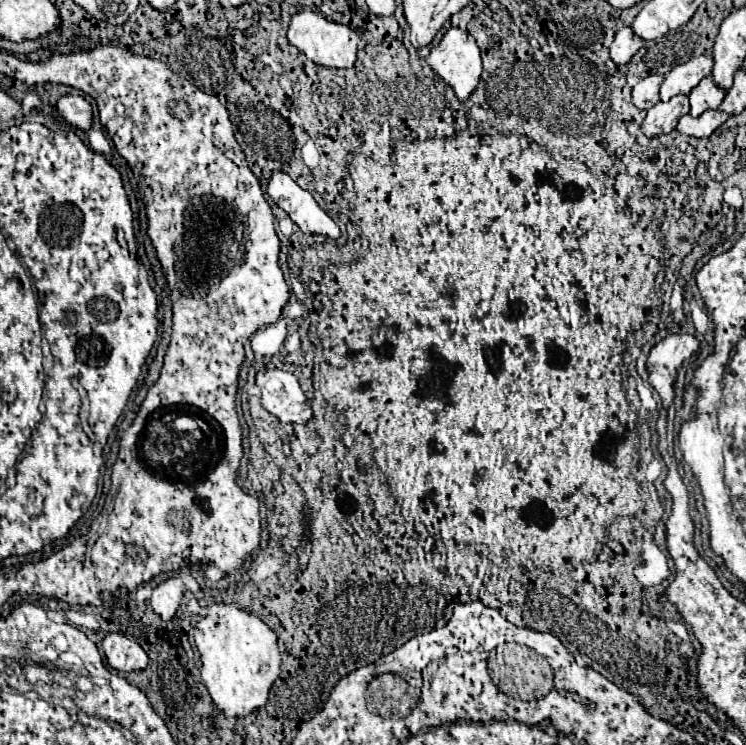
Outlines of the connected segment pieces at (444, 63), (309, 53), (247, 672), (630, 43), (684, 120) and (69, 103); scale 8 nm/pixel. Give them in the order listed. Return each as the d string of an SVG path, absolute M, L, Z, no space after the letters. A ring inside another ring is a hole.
M449 28L441 42L429 52L427 64L455 92L459 100L467 100L479 84L481 54L475 38L459 28Z
M301 10L291 16L287 40L315 64L321 64L325 68L351 68L357 56L359 36L349 26L329 22L321 14L315 14L311 10Z
M213 604L197 624L195 642L203 662L201 682L205 684L213 704L227 718L249 716L265 708L269 690L281 670L281 654L273 630L235 604Z
M629 26L621 28L617 34L615 34L615 40L611 44L611 60L619 66L627 64L631 60L631 56L641 48L643 40L633 36L633 30Z
M707 110L699 118L681 116L677 122L677 132L687 134L687 136L711 136L725 120L729 118L727 112L721 110Z
M67 94L59 98L57 110L65 118L65 122L71 124L73 128L79 128L83 132L91 128L91 120L93 120L91 104L81 94Z

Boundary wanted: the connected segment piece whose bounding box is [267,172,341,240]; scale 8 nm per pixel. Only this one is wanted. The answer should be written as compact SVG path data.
M273 172L267 194L289 214L303 234L319 234L329 240L337 240L341 236L339 226L329 218L329 214L319 208L315 198L307 190L299 188L285 172Z

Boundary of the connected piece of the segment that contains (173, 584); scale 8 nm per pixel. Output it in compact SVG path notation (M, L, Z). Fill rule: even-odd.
M169 578L165 582L161 582L153 594L151 594L151 608L155 610L157 616L161 616L161 620L171 620L181 604L185 586L181 582L181 578Z

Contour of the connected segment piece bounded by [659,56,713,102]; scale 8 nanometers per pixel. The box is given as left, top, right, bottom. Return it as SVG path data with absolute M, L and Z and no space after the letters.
M711 56L691 58L689 62L675 66L661 84L661 92L659 92L661 102L667 102L669 98L673 98L677 94L689 94L699 84L701 78L709 76L711 70L713 70Z

